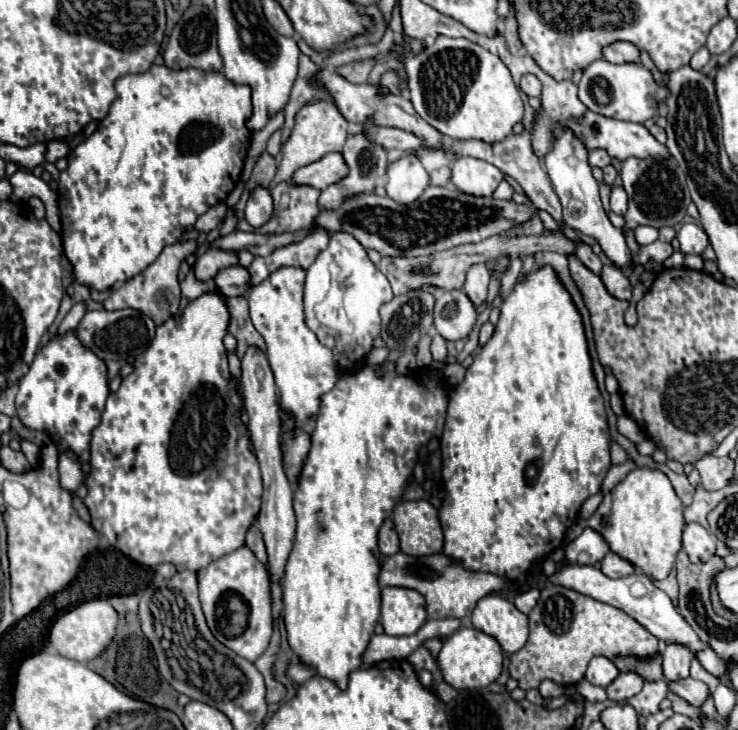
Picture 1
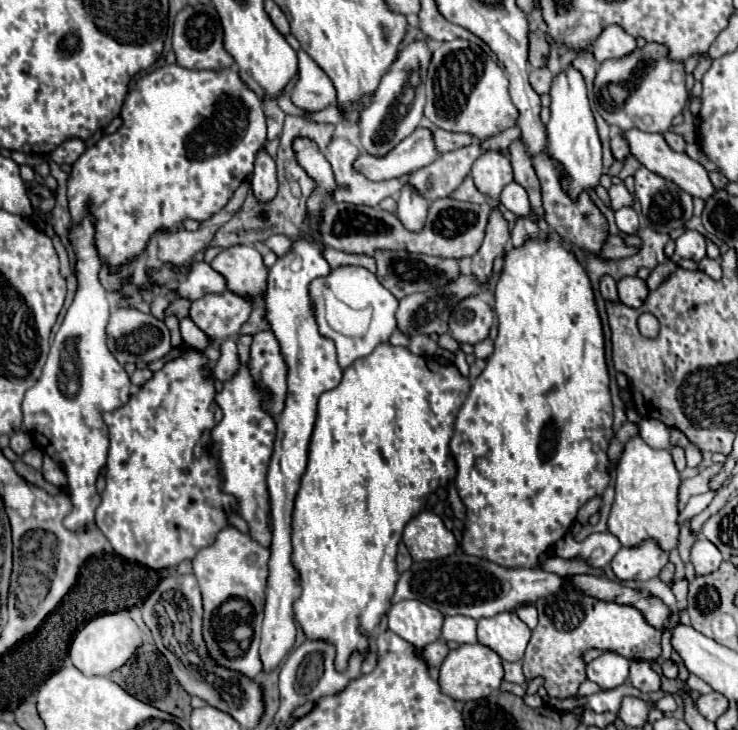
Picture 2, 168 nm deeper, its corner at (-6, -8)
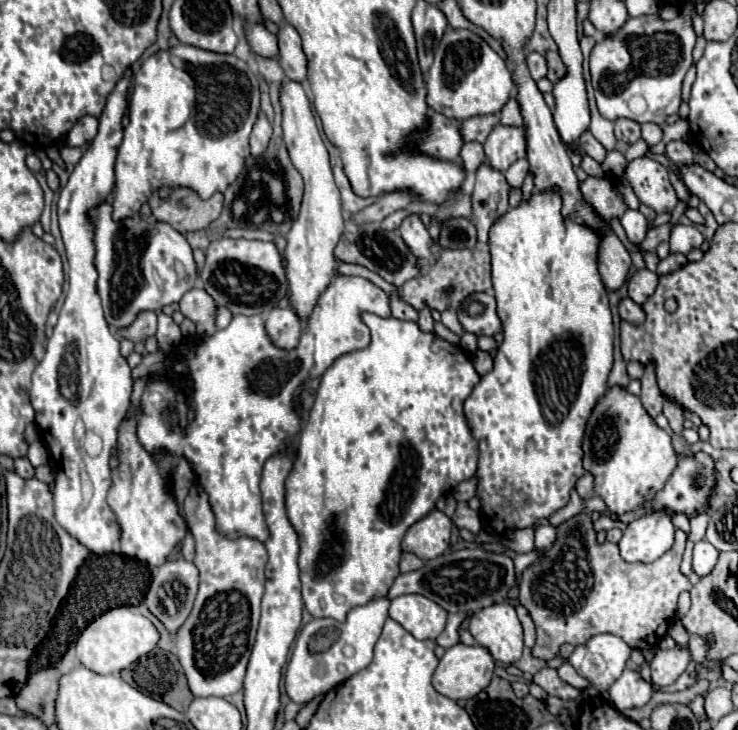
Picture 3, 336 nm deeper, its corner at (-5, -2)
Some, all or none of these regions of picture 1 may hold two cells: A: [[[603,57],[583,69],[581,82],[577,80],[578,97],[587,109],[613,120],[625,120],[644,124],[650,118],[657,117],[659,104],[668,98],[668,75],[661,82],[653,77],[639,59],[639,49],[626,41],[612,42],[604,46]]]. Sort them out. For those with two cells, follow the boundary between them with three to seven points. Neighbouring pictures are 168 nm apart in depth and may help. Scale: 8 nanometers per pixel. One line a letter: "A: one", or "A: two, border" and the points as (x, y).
A: two, border (602, 58), (614, 63), (640, 61)

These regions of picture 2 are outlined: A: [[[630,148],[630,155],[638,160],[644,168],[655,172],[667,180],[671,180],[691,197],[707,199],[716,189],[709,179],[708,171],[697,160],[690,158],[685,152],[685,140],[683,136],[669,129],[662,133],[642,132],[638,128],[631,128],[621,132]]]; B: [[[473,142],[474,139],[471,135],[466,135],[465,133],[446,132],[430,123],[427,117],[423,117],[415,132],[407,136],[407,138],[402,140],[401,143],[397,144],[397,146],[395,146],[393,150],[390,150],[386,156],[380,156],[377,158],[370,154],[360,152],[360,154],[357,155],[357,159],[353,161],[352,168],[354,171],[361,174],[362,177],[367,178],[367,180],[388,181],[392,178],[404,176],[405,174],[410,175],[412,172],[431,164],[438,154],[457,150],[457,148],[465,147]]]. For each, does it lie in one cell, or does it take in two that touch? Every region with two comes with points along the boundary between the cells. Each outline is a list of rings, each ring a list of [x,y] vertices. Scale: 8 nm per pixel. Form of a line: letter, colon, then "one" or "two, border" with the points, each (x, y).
A: two, border (662, 132), (664, 141), (669, 146), (676, 151), (684, 151)
B: two, border (419, 126), (425, 127), (430, 132), (433, 147), (438, 153)

